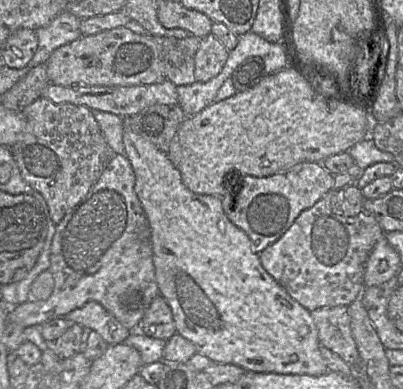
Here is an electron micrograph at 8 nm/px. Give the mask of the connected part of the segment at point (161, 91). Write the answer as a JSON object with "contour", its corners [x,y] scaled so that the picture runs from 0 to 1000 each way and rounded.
{"contour":[[[414,203],[402,213],[328,221],[151,221],[122,216],[107,231],[102,249],[112,249],[139,267],[174,265],[213,272],[226,283],[280,290],[310,303],[340,293],[377,270],[439,270],[444,252],[437,224]]]}

